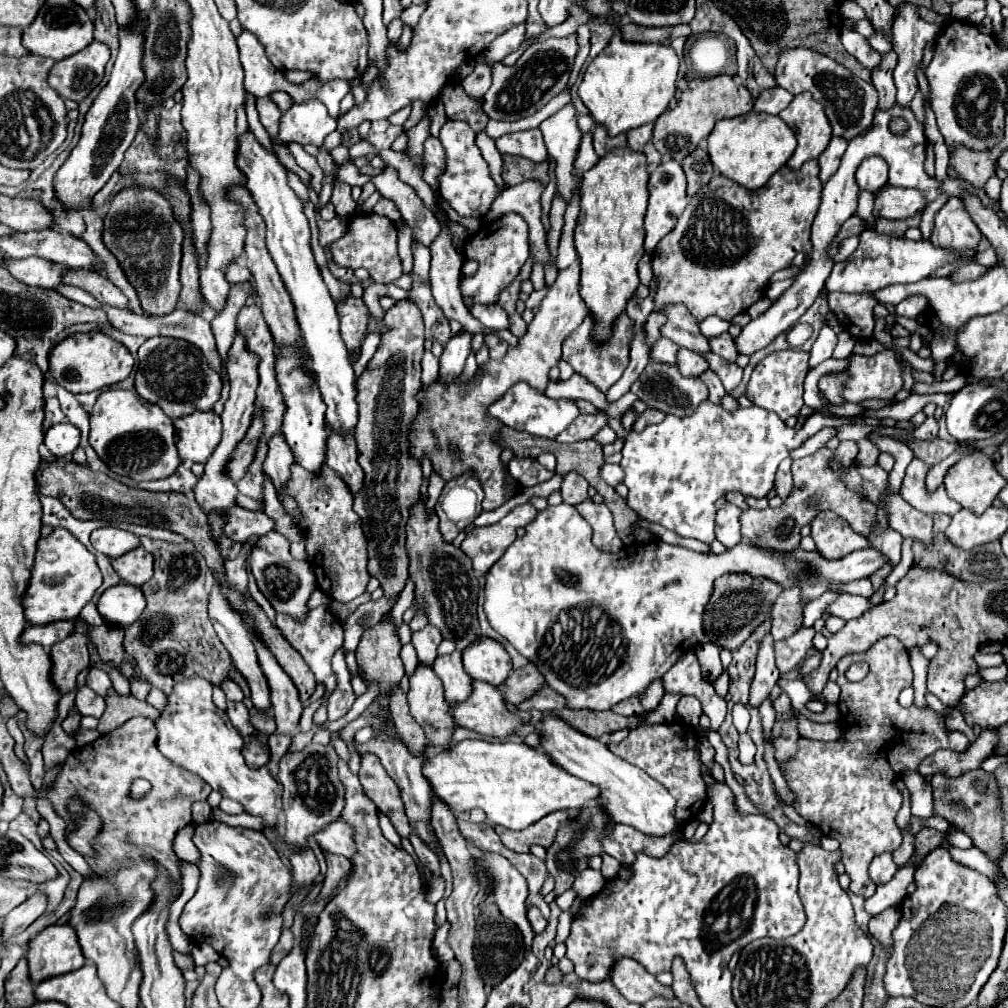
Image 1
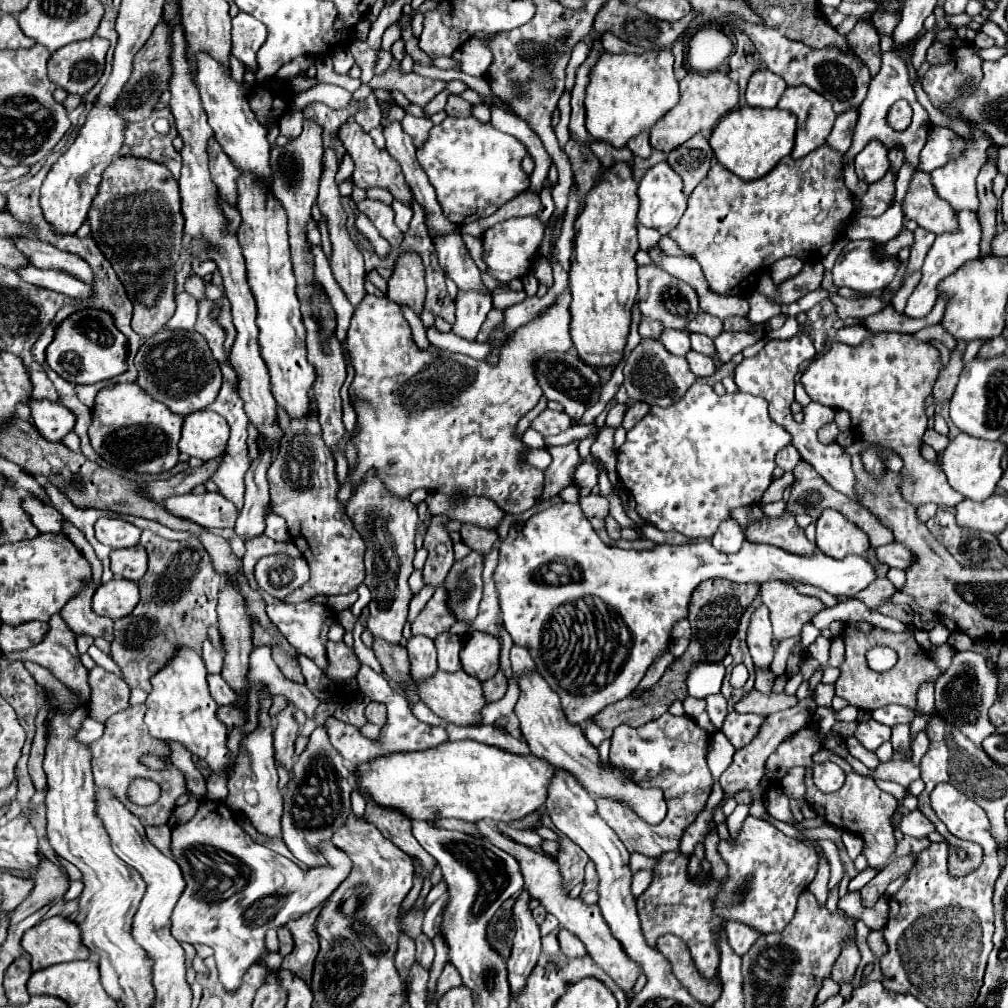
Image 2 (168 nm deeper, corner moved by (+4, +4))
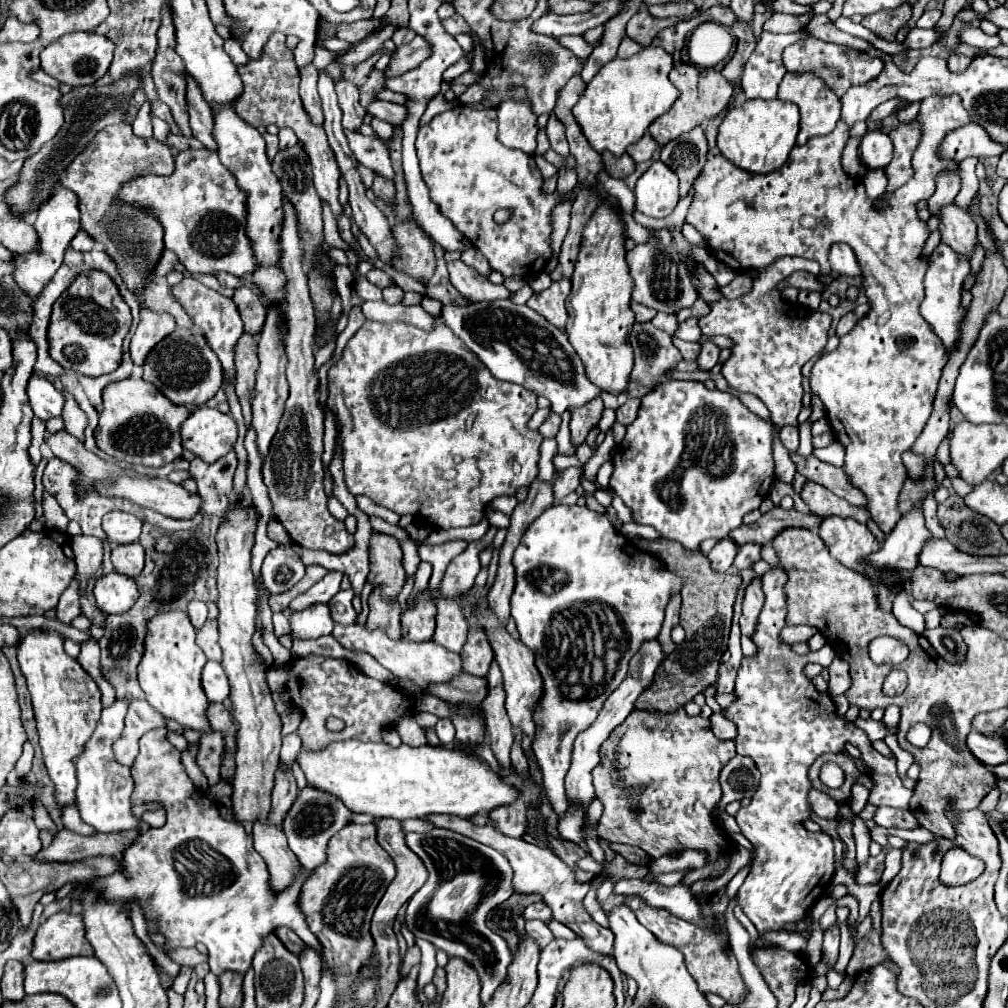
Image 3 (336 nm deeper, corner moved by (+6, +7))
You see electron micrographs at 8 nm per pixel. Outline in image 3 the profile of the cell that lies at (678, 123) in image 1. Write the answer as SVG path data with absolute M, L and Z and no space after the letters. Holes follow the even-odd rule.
M683 64L679 68L673 68L671 74L669 74L671 82L677 86L677 90L681 92L677 102L671 106L669 112L665 112L661 118L657 118L651 126L649 126L649 134L655 138L655 142L659 146L665 146L669 140L689 132L691 128L703 124L705 120L711 120L715 118L719 112L723 112L731 100L731 94L733 94L733 86L731 82L727 82L723 78L721 72L717 70L701 70L701 68L695 68L695 66L689 66L689 64Z

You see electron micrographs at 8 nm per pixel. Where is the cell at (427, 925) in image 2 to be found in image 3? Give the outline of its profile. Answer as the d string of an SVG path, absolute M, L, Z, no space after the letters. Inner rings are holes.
M416 937L415 944L421 950L420 970L417 978L417 987L415 988L415 998L417 998L421 989L432 982L432 978L437 968L437 950L433 944L421 938Z

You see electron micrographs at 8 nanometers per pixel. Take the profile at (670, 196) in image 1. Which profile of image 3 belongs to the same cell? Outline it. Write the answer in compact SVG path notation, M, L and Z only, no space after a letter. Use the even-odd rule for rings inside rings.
M653 162L649 170L637 180L635 186L635 210L651 216L665 218L679 202L679 180L669 166Z

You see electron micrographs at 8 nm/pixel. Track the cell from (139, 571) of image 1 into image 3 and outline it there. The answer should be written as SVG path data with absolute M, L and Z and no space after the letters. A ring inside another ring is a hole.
M139 542L113 546L111 560L113 560L113 566L117 572L135 578L143 570L143 546Z

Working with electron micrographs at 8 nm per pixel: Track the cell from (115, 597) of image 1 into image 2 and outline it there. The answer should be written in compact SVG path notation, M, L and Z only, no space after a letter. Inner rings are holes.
M111 579L109 583L99 585L93 595L93 611L101 617L121 619L129 615L139 603L137 583L129 579Z

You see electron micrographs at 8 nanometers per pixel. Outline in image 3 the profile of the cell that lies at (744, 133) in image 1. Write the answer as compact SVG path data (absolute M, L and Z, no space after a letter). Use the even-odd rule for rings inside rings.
M745 100L743 104L731 108L717 132L717 146L721 154L735 166L753 172L769 174L785 164L795 138L799 132L799 110L791 102L781 100Z

